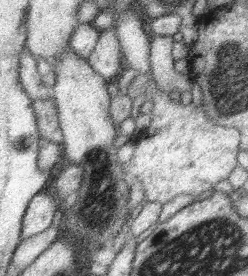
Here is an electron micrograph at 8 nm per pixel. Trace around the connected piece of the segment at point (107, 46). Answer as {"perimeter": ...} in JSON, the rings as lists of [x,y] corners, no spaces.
{"perimeter":[[[101,31],[101,37],[97,39],[97,45],[87,57],[87,61],[89,61],[89,67],[107,83],[115,81],[123,71],[123,55],[115,33]]]}

